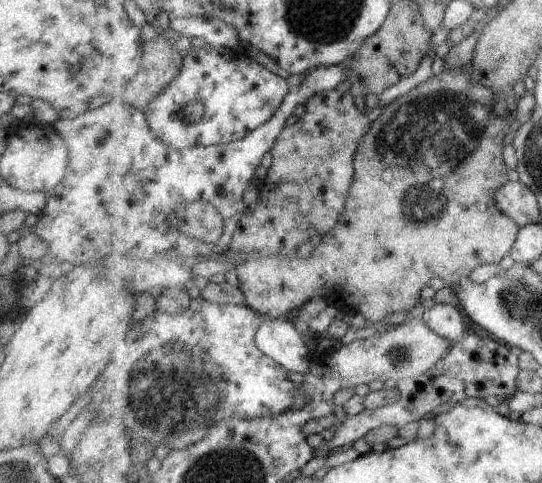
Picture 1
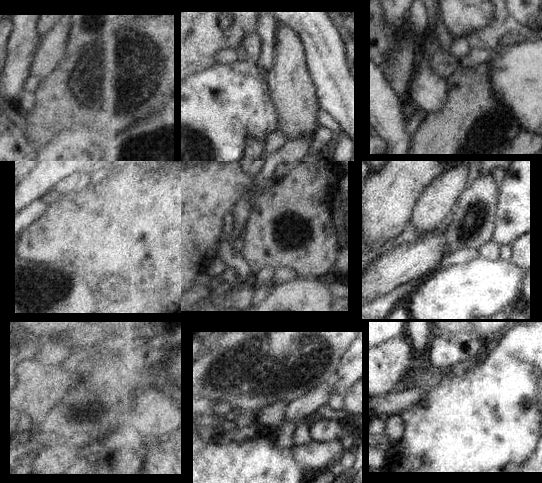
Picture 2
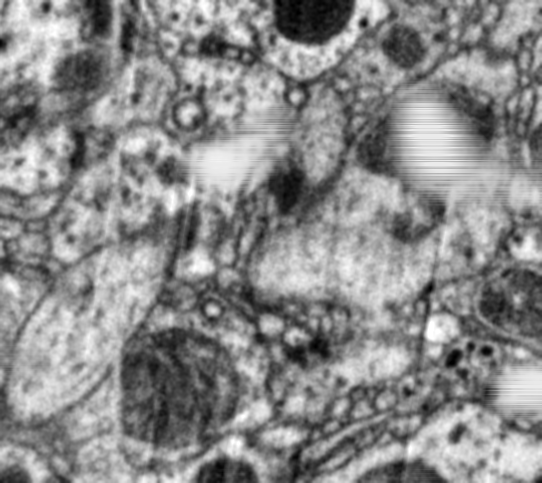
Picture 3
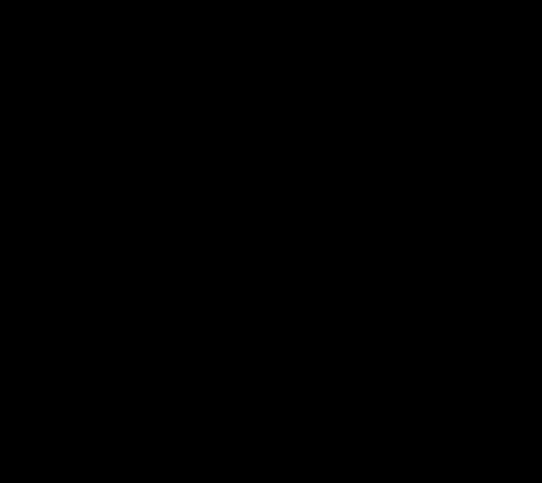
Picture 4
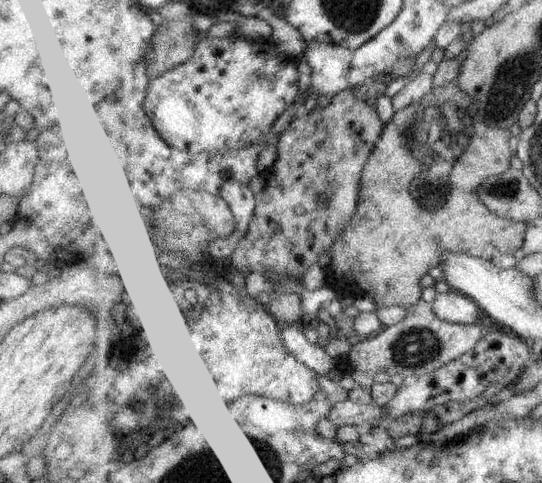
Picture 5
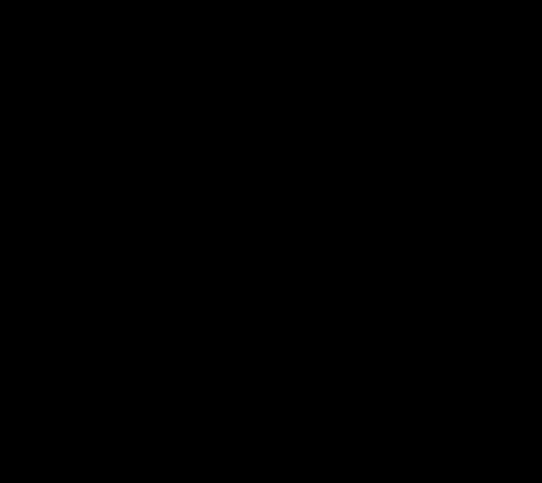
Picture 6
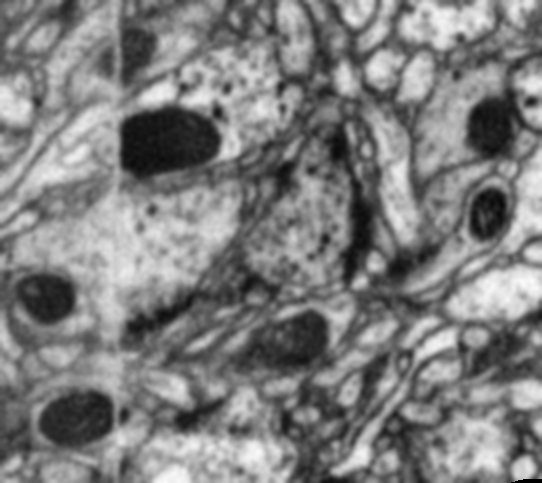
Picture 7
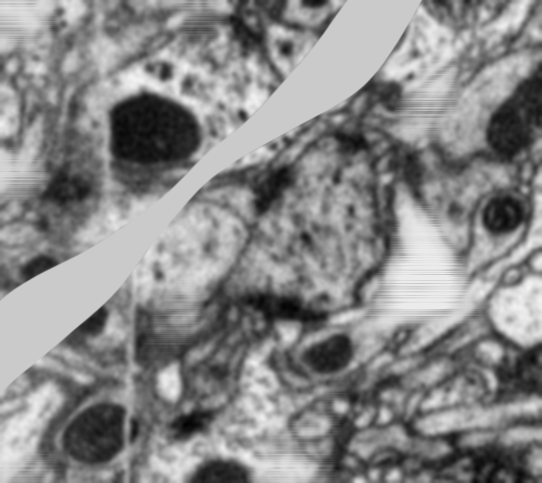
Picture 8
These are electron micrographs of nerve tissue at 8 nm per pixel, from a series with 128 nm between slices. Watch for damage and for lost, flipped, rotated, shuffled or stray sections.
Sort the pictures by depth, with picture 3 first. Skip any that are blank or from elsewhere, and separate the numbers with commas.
3, 1, 5, 8, 7, 2

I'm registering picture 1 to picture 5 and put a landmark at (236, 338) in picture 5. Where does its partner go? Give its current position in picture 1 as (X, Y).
(220, 346)

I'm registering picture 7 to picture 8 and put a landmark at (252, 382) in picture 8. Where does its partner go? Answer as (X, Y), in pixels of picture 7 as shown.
(241, 371)

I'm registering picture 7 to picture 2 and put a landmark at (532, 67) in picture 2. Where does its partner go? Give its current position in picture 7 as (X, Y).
(524, 75)

